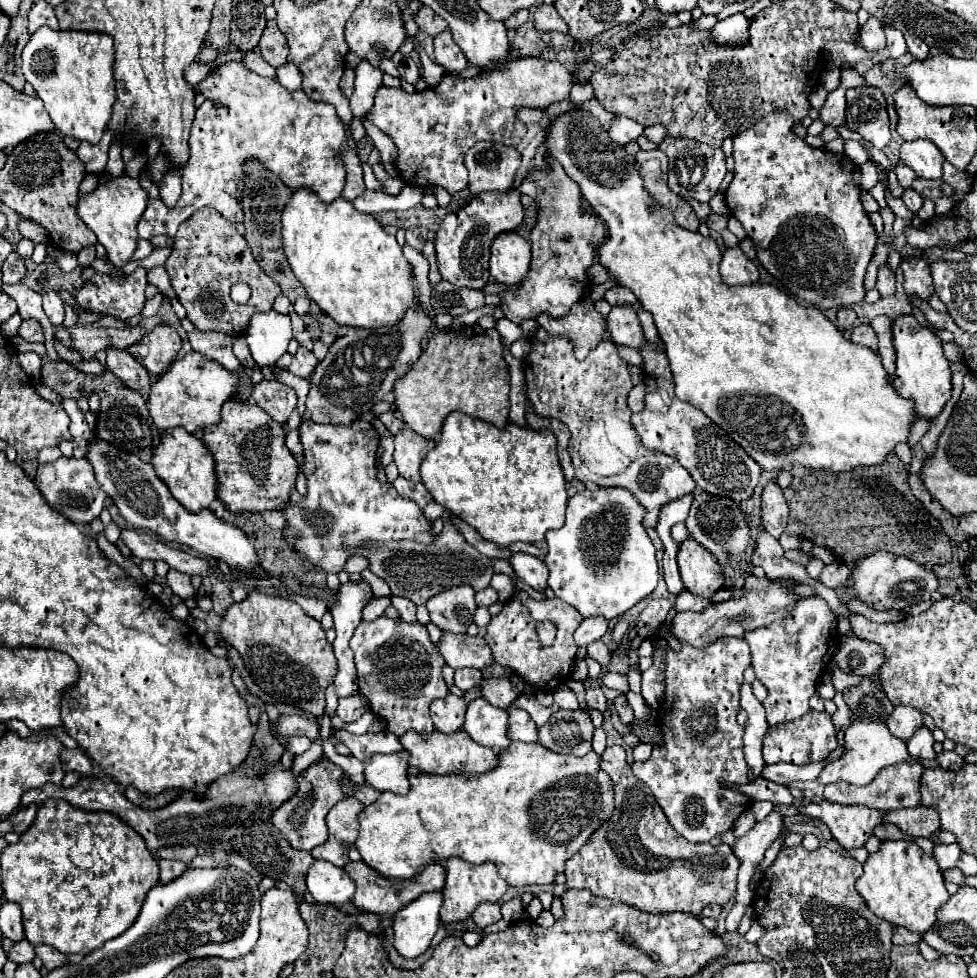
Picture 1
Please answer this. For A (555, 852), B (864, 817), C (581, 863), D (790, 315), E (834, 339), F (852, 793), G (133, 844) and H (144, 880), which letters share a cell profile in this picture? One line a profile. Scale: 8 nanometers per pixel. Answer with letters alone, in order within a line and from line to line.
A
B
C
D E
F
G H

